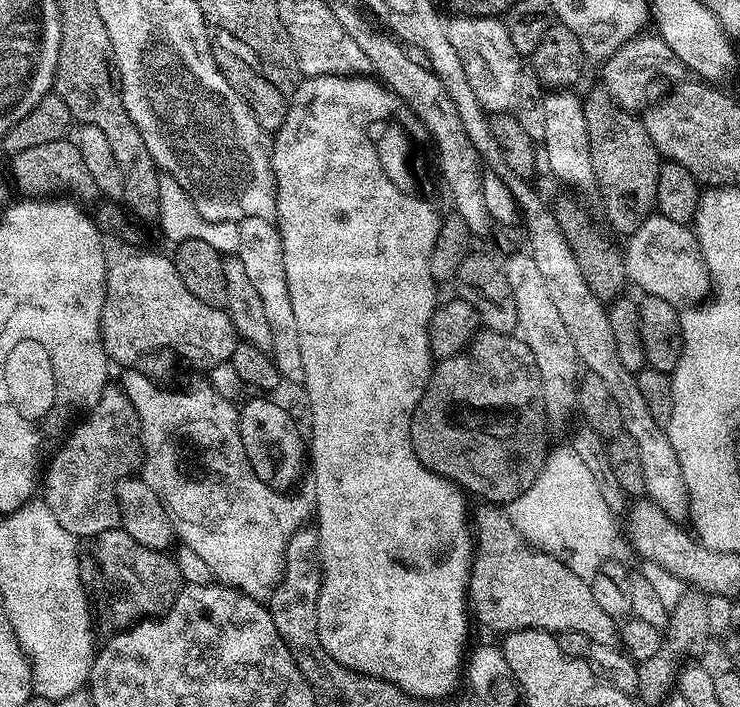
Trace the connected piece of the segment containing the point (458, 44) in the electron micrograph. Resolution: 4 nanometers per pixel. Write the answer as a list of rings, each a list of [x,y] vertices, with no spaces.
[[[456,14],[447,21],[448,37],[454,50],[458,50],[458,58],[462,58],[462,66],[466,70],[466,78],[470,78],[470,86],[474,89],[474,98],[489,113],[503,112],[511,109],[514,102],[514,86],[518,86],[518,74],[522,71],[521,53],[517,52],[514,42],[510,42],[508,25],[503,19],[494,16],[471,16]]]

